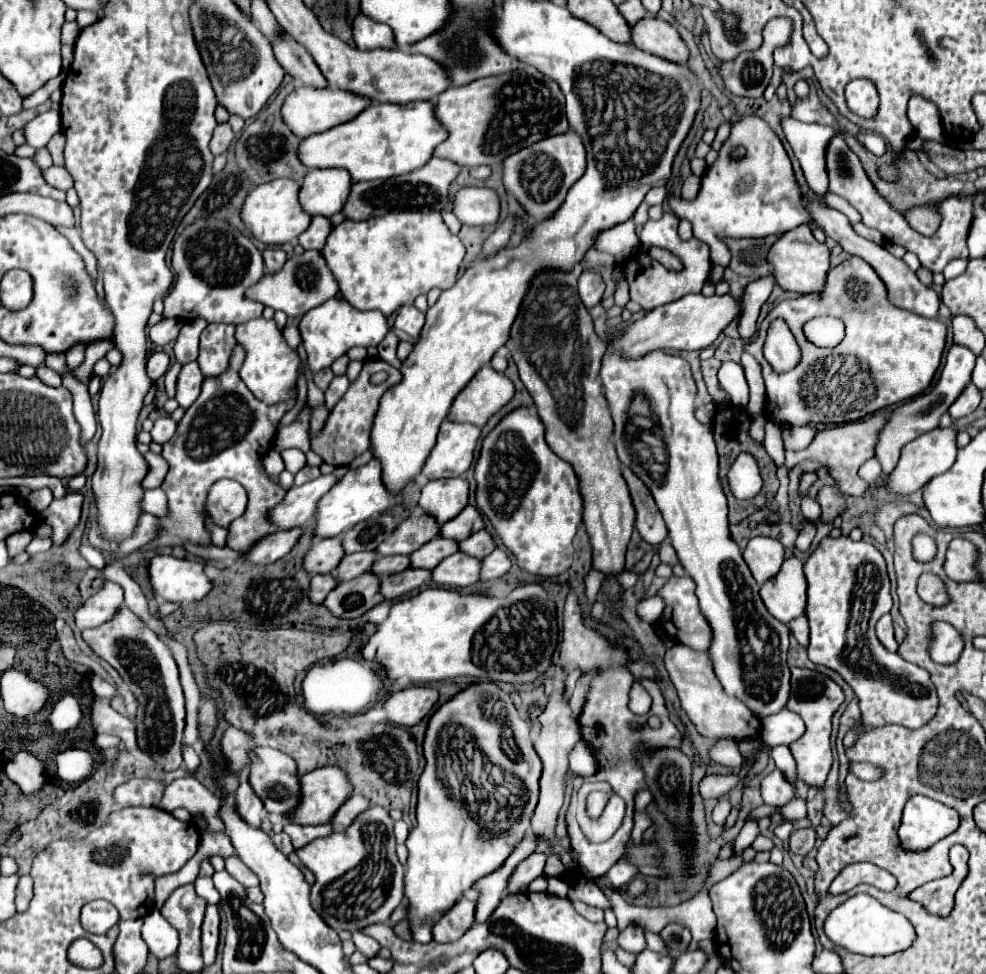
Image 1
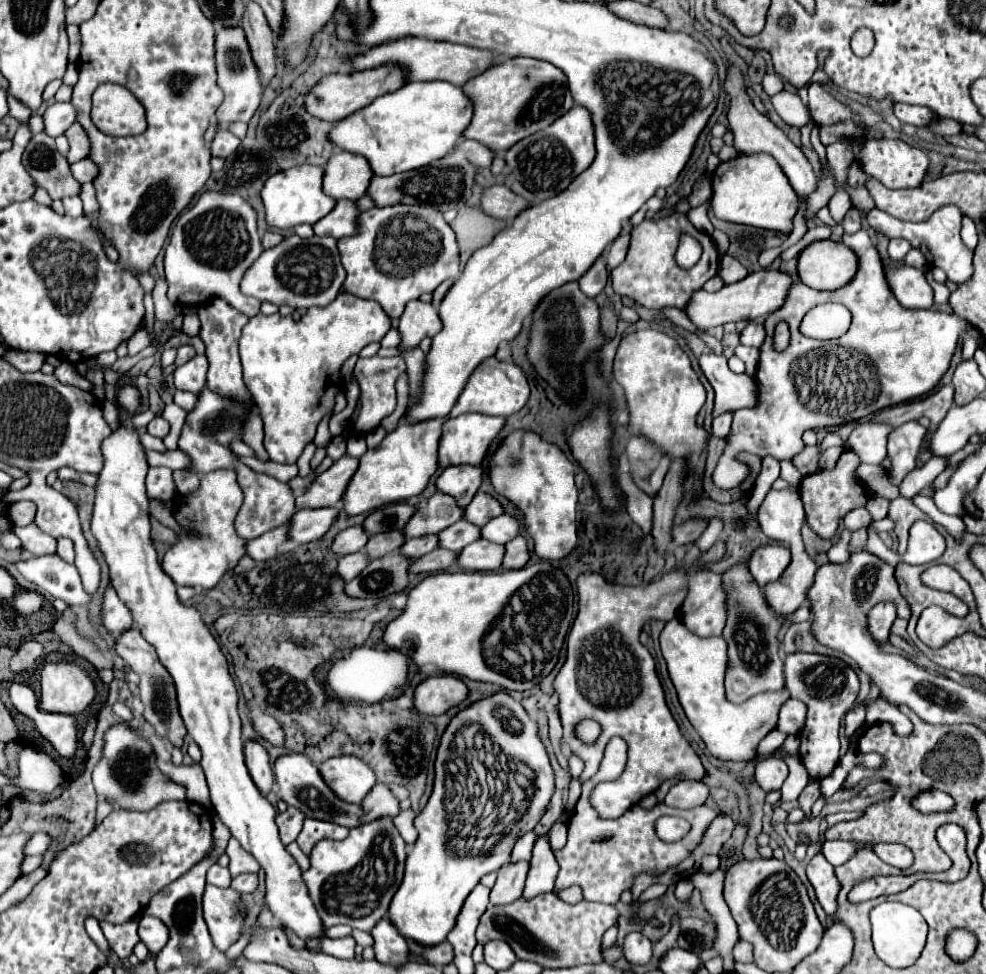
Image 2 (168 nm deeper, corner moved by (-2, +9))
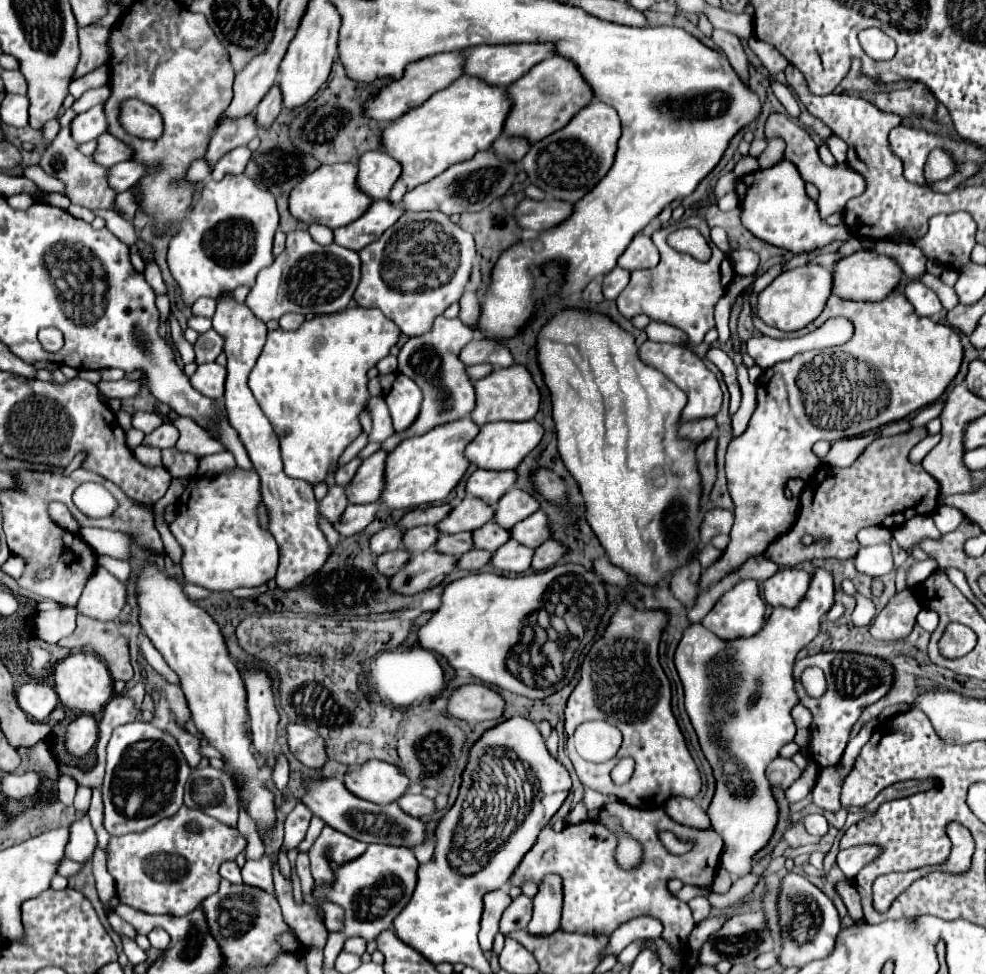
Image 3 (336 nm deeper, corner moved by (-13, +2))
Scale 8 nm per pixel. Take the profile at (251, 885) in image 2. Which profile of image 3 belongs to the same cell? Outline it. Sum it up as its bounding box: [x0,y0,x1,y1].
[242,855,276,895]

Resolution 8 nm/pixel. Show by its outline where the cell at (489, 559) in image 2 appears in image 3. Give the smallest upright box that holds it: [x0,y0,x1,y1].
[490,539,534,573]

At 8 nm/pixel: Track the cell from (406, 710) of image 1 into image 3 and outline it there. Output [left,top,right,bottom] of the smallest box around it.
[446,683,504,723]

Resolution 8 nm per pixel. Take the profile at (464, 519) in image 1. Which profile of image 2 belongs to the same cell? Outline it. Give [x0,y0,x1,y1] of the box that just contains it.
[465,492,503,526]

